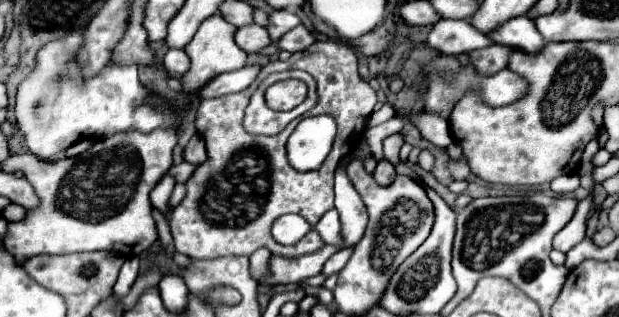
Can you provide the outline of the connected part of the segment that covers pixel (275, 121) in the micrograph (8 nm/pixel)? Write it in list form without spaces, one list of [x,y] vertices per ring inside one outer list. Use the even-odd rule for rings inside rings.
[[[286,70],[286,72],[278,72],[278,74],[272,74],[268,76],[260,86],[258,90],[252,94],[252,100],[246,108],[246,116],[244,116],[244,128],[252,134],[266,134],[266,136],[272,136],[272,134],[278,134],[282,132],[288,122],[292,122],[294,118],[306,114],[314,104],[318,102],[318,96],[316,96],[316,82],[314,78],[308,74],[308,72],[302,72],[302,70]],[[288,78],[298,78],[302,80],[306,86],[308,86],[308,96],[306,100],[296,106],[294,110],[290,112],[274,112],[266,106],[264,102],[264,92],[268,86],[272,86],[274,82],[280,82],[280,80],[288,80]]]

